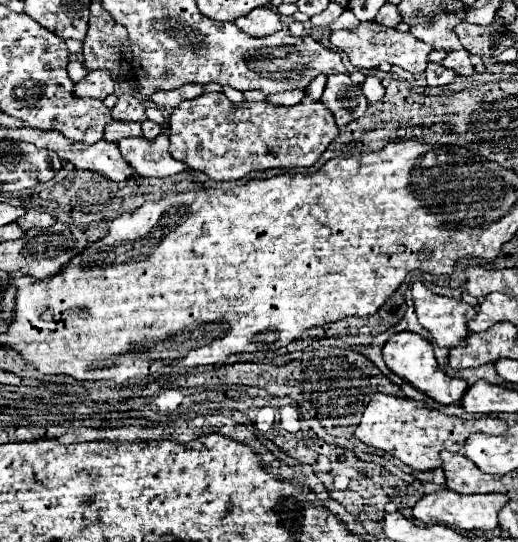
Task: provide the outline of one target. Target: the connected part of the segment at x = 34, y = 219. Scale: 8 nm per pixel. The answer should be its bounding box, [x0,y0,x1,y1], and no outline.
[18,210,56,230]

